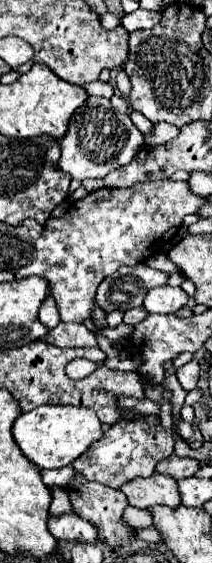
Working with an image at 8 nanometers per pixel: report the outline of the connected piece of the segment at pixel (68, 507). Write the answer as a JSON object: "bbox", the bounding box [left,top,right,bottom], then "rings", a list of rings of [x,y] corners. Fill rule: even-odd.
{"bbox":[50,487,72,517],"rings":[[[50,487],[52,489],[52,505],[50,505],[50,517],[58,517],[64,513],[72,513],[72,503],[68,493],[62,487]]]}

